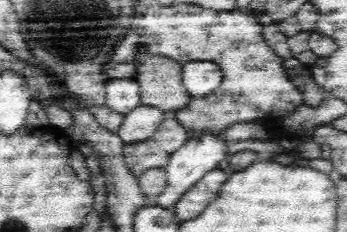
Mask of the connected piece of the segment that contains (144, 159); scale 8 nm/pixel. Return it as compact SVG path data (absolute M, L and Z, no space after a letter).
M149 138L149 140L143 140L143 142L125 144L123 146L123 158L125 158L129 172L135 178L141 178L145 172L149 172L153 168L165 170L167 162L171 160L171 154L161 152L155 138Z

